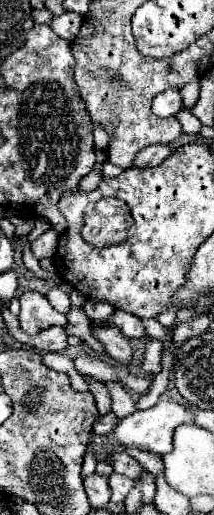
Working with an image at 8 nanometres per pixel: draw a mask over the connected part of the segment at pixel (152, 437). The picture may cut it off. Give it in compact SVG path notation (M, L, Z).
M173 381L167 385L165 393L161 393L157 405L145 409L145 411L135 411L133 415L121 419L121 423L117 425L115 429L115 437L119 441L119 445L125 445L125 447L143 447L147 451L153 451L157 455L165 455L171 451L173 447L173 433L175 433L175 427L183 425L183 423L195 423L193 421L193 413L183 405L183 403L177 403L177 401L171 401L171 397L167 395L171 389L173 389Z

